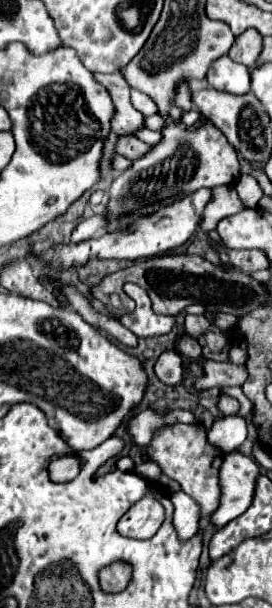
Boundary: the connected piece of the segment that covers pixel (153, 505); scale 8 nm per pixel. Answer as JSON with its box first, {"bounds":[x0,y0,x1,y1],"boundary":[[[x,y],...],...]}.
{"bounds":[117,493,163,539],"boundary":[[[149,493],[121,517],[117,525],[121,535],[133,539],[149,539],[153,533],[157,533],[163,523],[163,507],[155,495],[159,493]]]}

